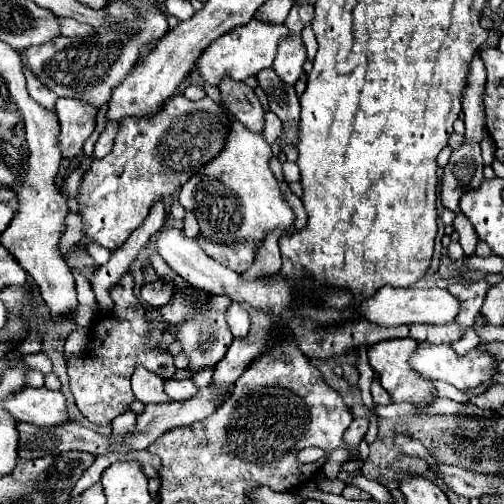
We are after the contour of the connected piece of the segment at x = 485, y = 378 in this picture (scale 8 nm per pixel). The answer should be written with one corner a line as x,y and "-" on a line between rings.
420,344
420,348
416,350
416,356
412,356
412,368
416,368
422,376
428,376
430,380
444,380
456,386
458,390
472,390
472,388
478,388
480,384
492,386
494,376
500,374
496,366
498,366
498,360
494,358
494,354
490,354
490,350
482,346
460,356
452,346
446,346
446,344
440,344
440,346

